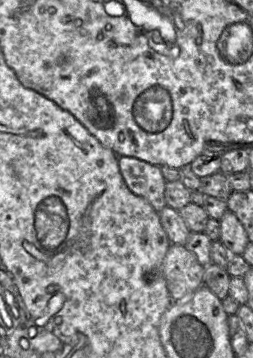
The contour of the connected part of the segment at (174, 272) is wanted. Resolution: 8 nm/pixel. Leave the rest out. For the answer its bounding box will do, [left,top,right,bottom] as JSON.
[161,244,204,301]

